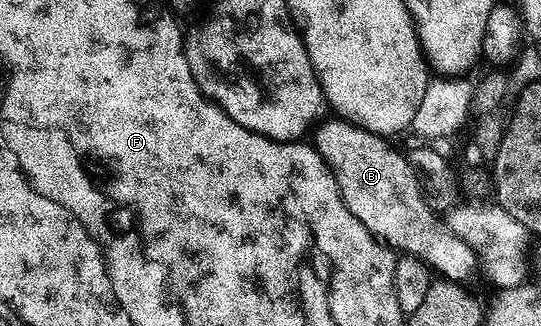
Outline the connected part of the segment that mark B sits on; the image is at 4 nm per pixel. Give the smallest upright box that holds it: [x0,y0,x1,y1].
[313,117,477,281]

